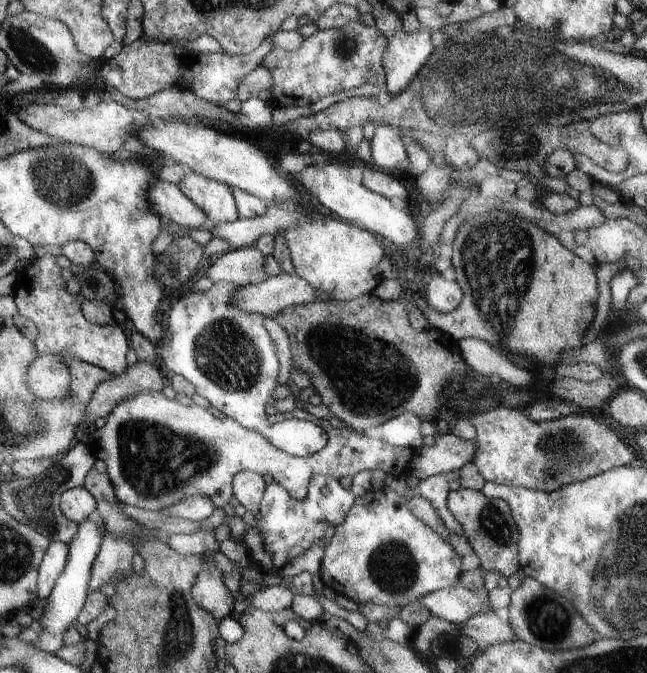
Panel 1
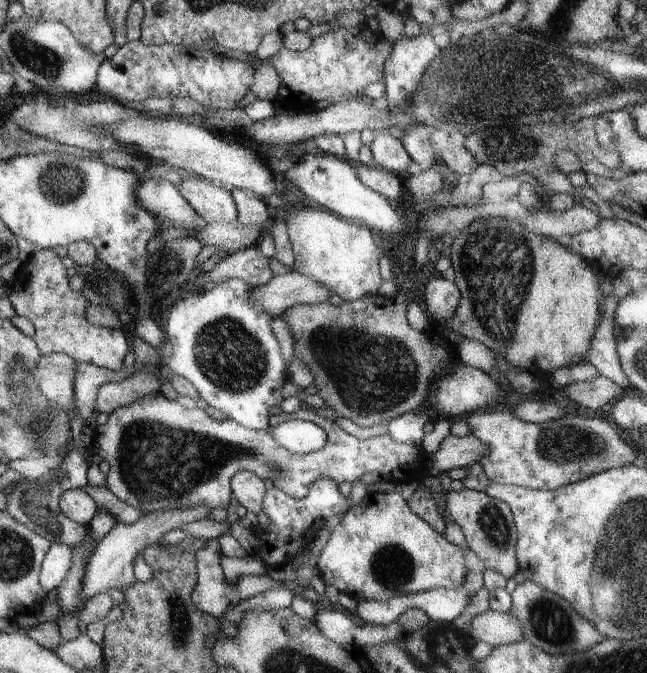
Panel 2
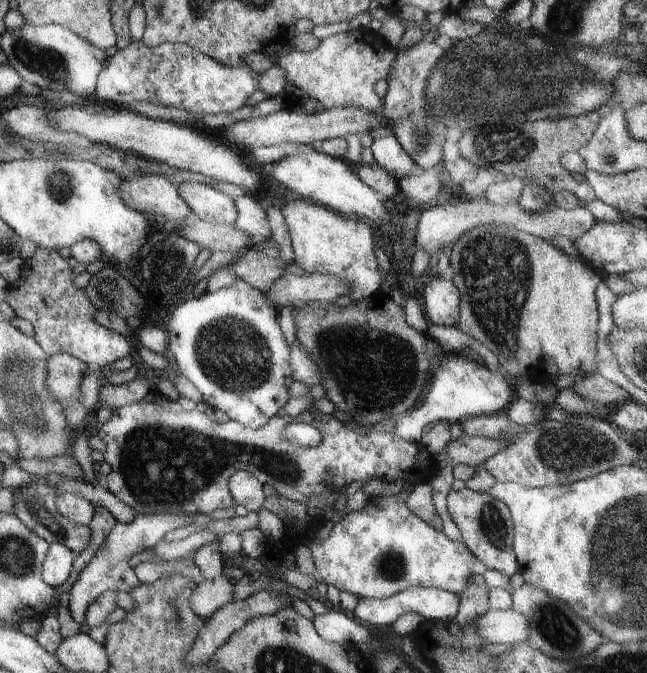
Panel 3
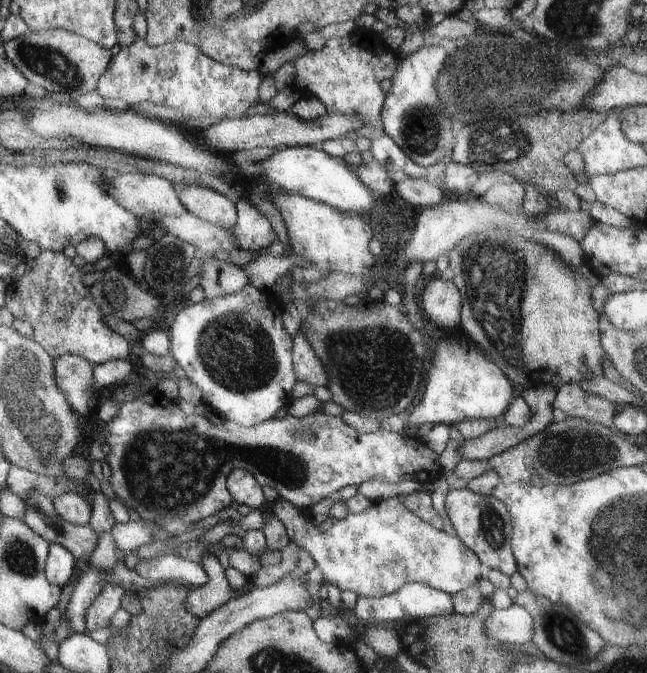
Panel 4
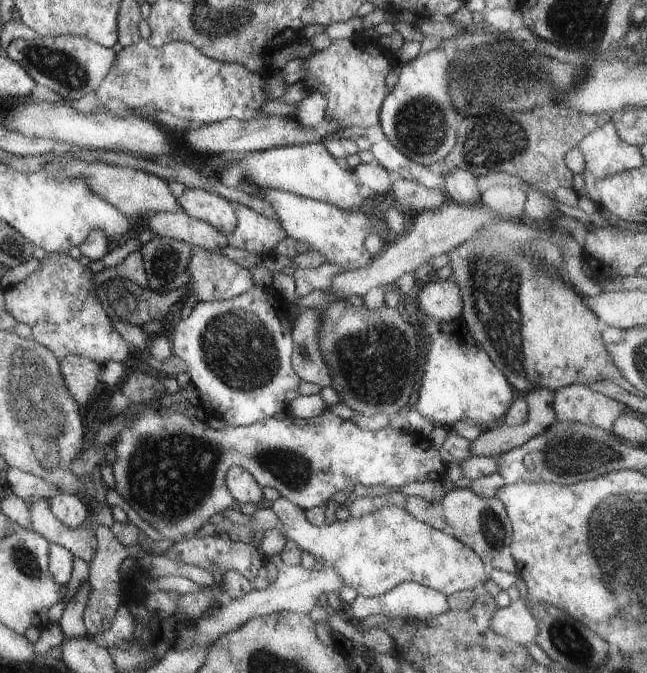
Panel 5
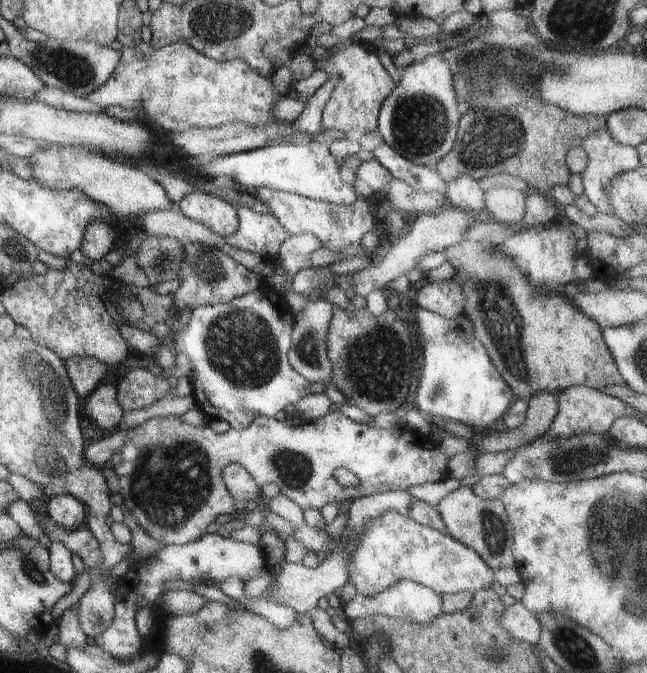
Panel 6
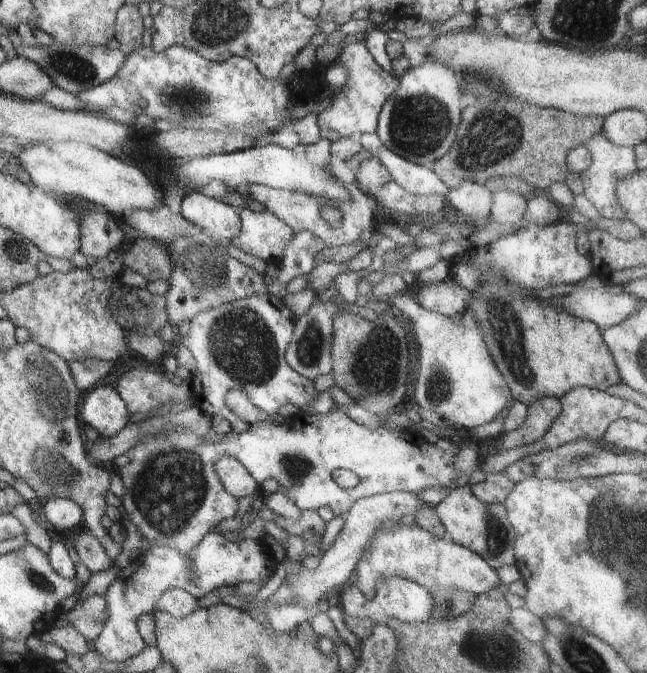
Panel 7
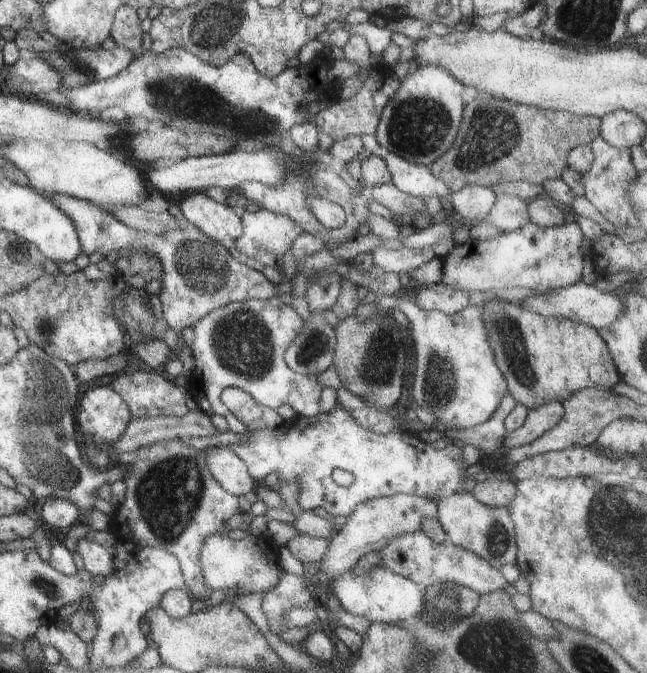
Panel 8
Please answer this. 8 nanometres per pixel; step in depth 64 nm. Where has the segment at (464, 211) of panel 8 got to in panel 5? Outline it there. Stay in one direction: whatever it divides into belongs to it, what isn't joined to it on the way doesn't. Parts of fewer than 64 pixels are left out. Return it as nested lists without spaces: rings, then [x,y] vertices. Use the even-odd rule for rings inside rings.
[[[447,170],[443,174],[443,192],[457,204],[477,204],[481,194],[477,190],[477,176],[469,170]]]

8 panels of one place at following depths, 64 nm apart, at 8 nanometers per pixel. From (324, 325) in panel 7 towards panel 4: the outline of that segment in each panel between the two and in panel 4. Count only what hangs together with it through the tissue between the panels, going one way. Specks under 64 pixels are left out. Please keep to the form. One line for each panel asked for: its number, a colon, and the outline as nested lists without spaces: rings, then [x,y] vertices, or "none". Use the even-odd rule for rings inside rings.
4: [[[303,334],[293,336],[291,360],[293,360],[293,374],[295,374],[297,382],[307,382],[313,388],[327,386],[327,372],[323,370],[321,362],[317,360],[315,352],[311,350],[311,346]]]
5: [[[307,310],[305,314],[297,314],[297,320],[291,328],[293,338],[293,354],[291,366],[293,372],[301,378],[301,382],[315,384],[319,388],[331,386],[331,374],[327,364],[323,362],[319,344],[317,344],[317,326],[319,326],[319,310]]]
6: [[[317,300],[307,304],[299,314],[293,316],[293,330],[291,330],[291,350],[289,350],[289,364],[291,368],[305,378],[309,384],[323,384],[327,386],[331,382],[331,362],[327,358],[325,348],[325,334],[331,322],[333,304],[327,300]]]

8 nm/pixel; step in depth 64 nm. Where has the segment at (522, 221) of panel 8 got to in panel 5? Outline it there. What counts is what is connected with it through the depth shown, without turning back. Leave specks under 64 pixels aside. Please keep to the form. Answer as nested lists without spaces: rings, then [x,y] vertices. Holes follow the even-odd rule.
[[[491,186],[481,194],[479,202],[499,212],[505,220],[523,220],[525,198],[527,194],[517,186]]]

